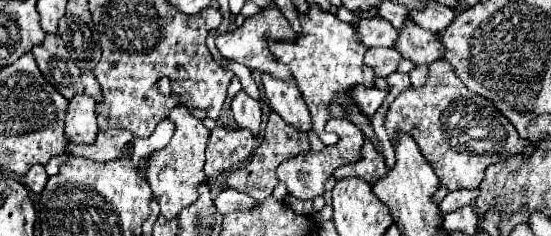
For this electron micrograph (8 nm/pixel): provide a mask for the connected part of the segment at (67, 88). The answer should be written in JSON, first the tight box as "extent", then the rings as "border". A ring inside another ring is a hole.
{"extent":[33,35,83,99],"border":[[[47,35],[41,47],[33,47],[33,57],[37,61],[43,77],[67,99],[83,93],[81,71],[69,59],[65,43],[59,35]]]}

